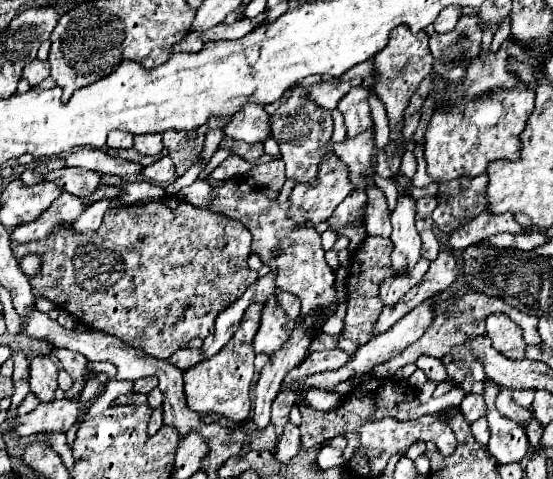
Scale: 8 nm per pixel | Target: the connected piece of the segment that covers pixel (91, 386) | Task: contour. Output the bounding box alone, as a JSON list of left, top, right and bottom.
[81,374,99,402]

